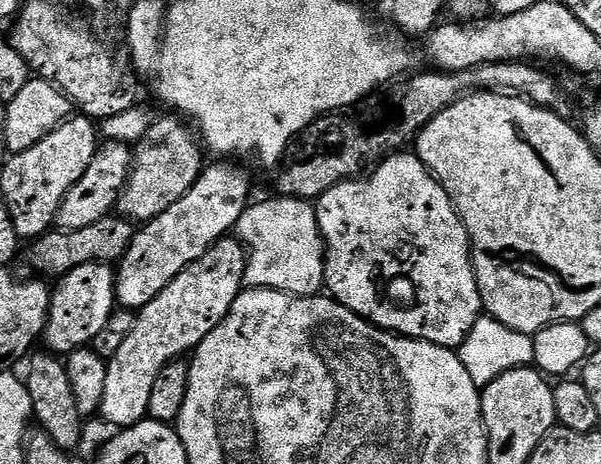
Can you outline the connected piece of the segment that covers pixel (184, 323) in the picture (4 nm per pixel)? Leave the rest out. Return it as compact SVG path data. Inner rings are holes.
M228 235L218 241L212 249L205 251L205 255L201 255L199 261L185 267L185 271L181 271L181 275L177 275L177 279L173 279L173 283L169 283L169 287L165 287L165 291L161 291L157 299L153 299L153 303L135 313L133 332L125 339L125 343L121 343L117 355L108 360L105 396L101 398L98 412L100 418L104 417L109 424L119 425L115 427L124 430L147 417L149 398L153 396L153 382L157 375L161 375L161 371L169 363L186 358L202 343L205 335L209 335L209 331L213 331L213 327L217 327L217 323L225 319L229 307L233 307L233 303L245 288L243 276L246 266L247 255L242 244L234 236Z

